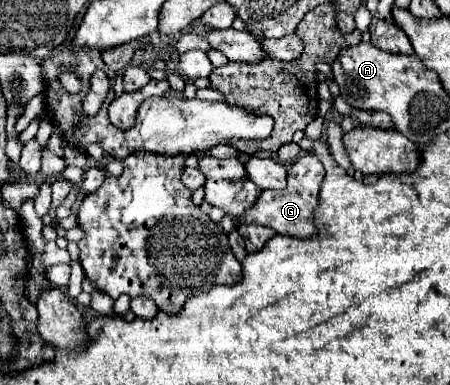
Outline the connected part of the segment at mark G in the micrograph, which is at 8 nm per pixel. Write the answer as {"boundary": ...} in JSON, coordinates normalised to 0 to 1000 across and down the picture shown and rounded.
{"boundary":[[[684,397],[676,408],[667,403],[640,434],[640,481],[618,496],[604,496],[604,491],[582,496],[573,506],[573,517],[564,522],[564,532],[556,532],[529,564],[529,584],[547,584],[547,579],[591,584],[622,610],[662,616],[662,621],[684,621],[684,616],[707,610],[707,590],[698,579],[698,548],[707,538],[707,501],[711,501],[711,481],[720,470],[720,455],[724,455],[724,444],[720,444],[716,423],[702,413],[702,403],[693,403],[693,397]]]}

